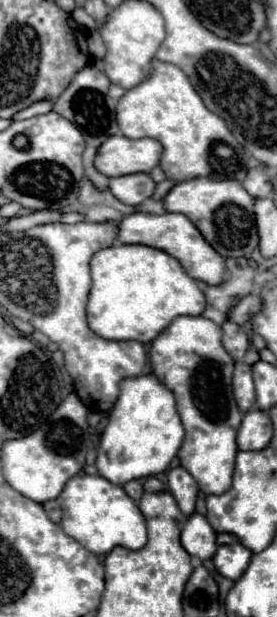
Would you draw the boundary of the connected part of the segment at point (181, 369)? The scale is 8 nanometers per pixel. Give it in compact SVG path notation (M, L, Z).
M177 317L173 323L153 341L149 351L153 373L175 393L177 409L185 427L185 441L179 449L181 465L193 475L199 489L207 495L221 495L229 489L235 455L237 455L237 425L241 425L243 413L239 411L233 391L231 391L231 375L233 375L233 359L221 345L221 327L205 317Z

